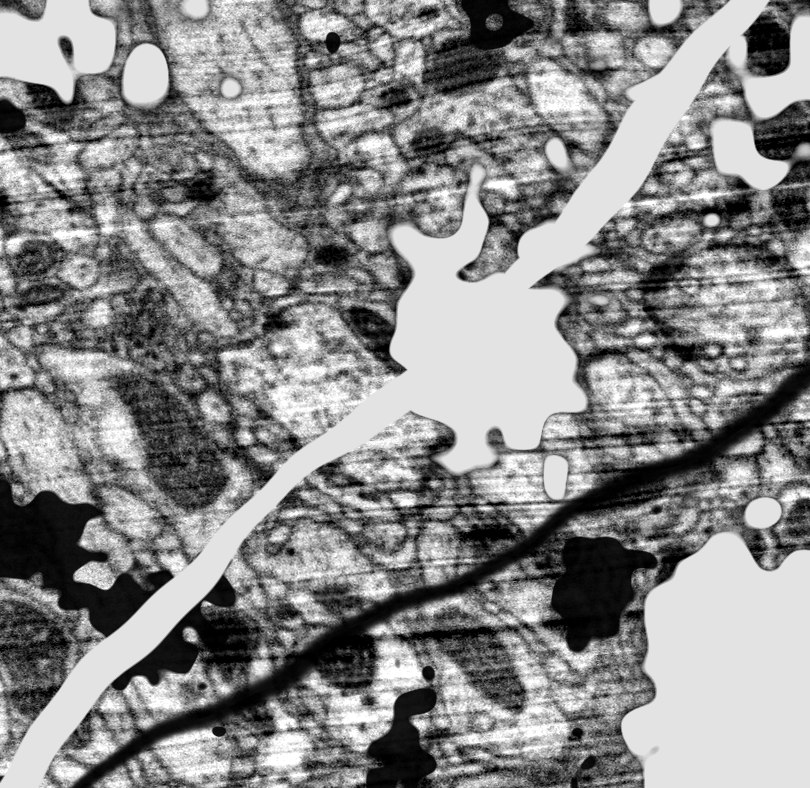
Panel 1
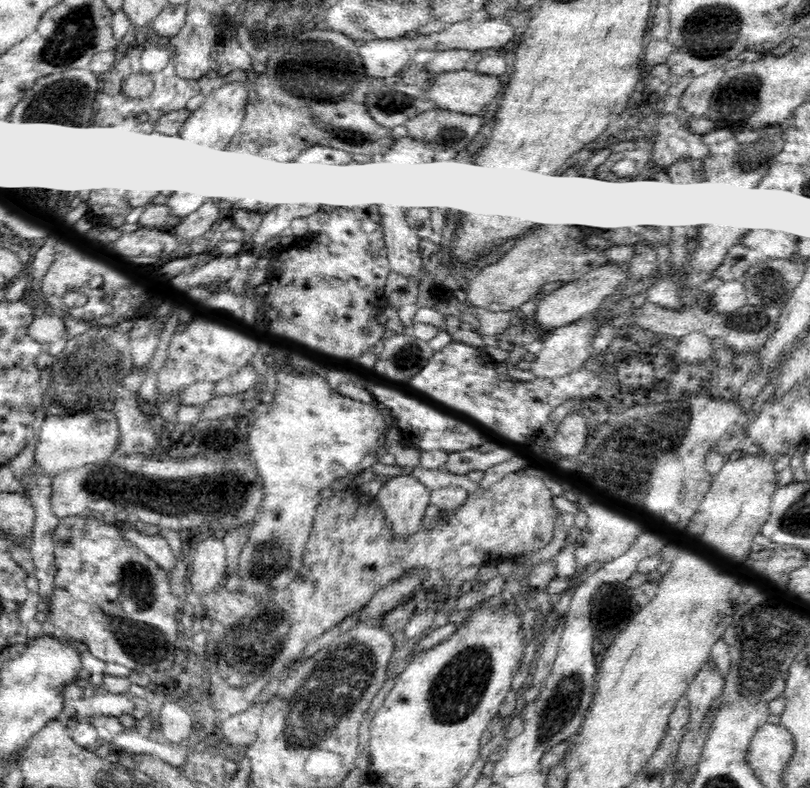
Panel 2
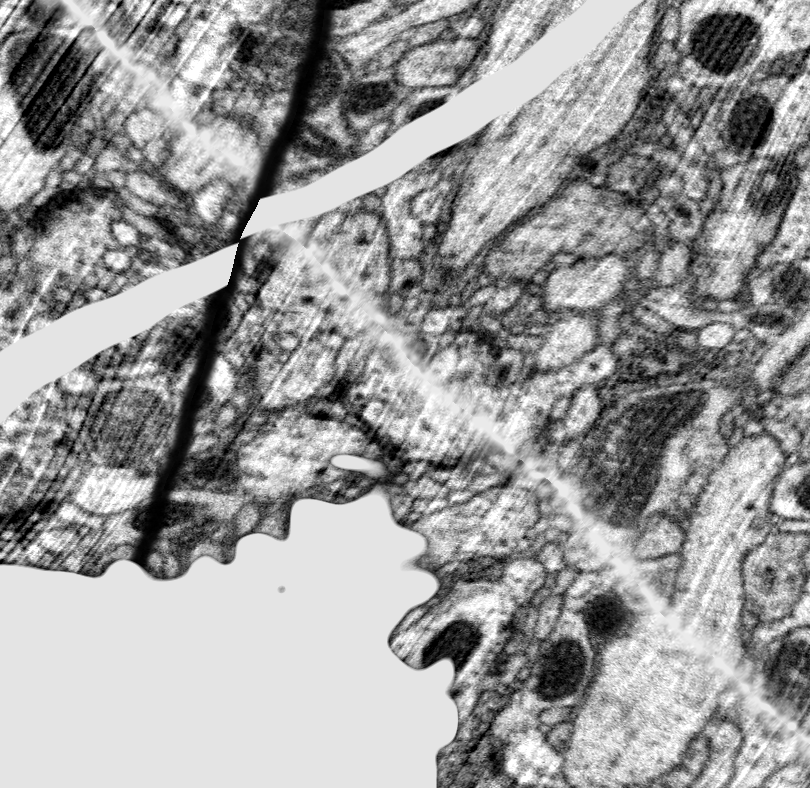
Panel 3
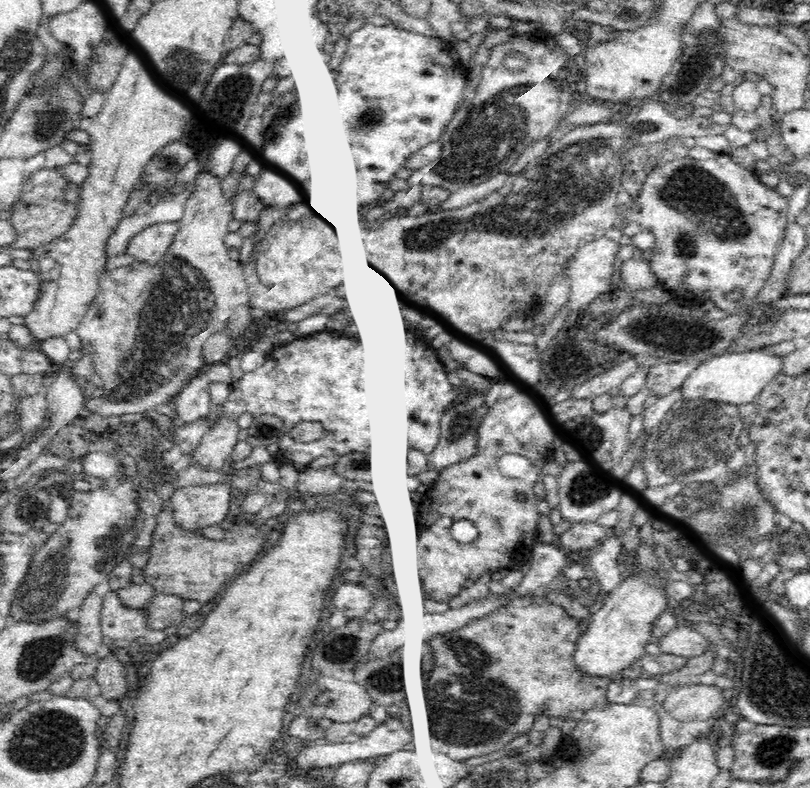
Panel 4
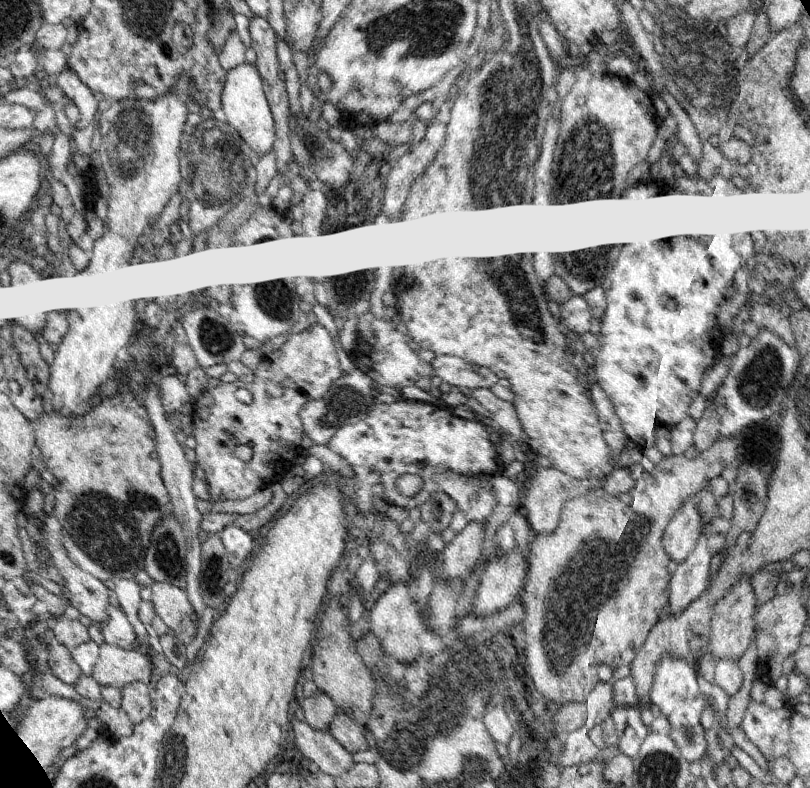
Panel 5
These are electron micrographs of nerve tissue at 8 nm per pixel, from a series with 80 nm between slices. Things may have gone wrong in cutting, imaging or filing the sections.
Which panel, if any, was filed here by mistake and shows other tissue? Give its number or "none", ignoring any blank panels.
none

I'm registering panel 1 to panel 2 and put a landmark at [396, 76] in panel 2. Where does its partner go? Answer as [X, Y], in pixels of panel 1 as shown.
[396, 72]

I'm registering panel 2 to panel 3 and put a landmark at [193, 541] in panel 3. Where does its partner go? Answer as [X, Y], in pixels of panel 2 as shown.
[201, 530]

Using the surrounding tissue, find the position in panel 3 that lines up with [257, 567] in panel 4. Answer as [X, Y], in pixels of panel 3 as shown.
[511, 225]

